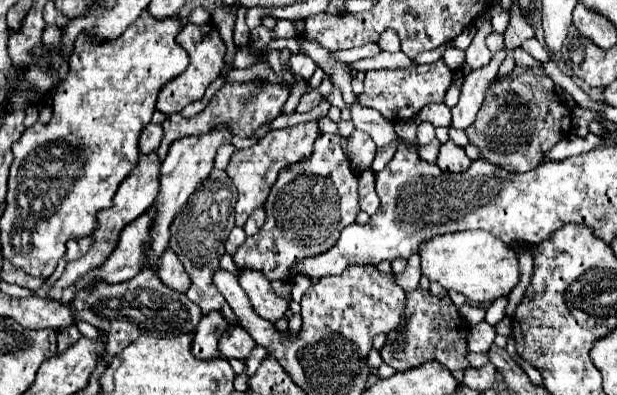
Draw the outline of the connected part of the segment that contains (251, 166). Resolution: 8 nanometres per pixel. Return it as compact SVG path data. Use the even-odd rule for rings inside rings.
M305 122L305 124L297 124L291 128L283 128L283 130L271 130L265 138L261 138L255 146L247 148L247 150L235 150L229 166L227 166L227 176L233 180L235 188L237 188L237 204L235 204L235 222L237 226L245 226L249 214L263 206L271 186L275 184L279 172L295 162L301 162L305 158L309 158L309 154L313 152L313 142L319 136L319 128L317 122Z

